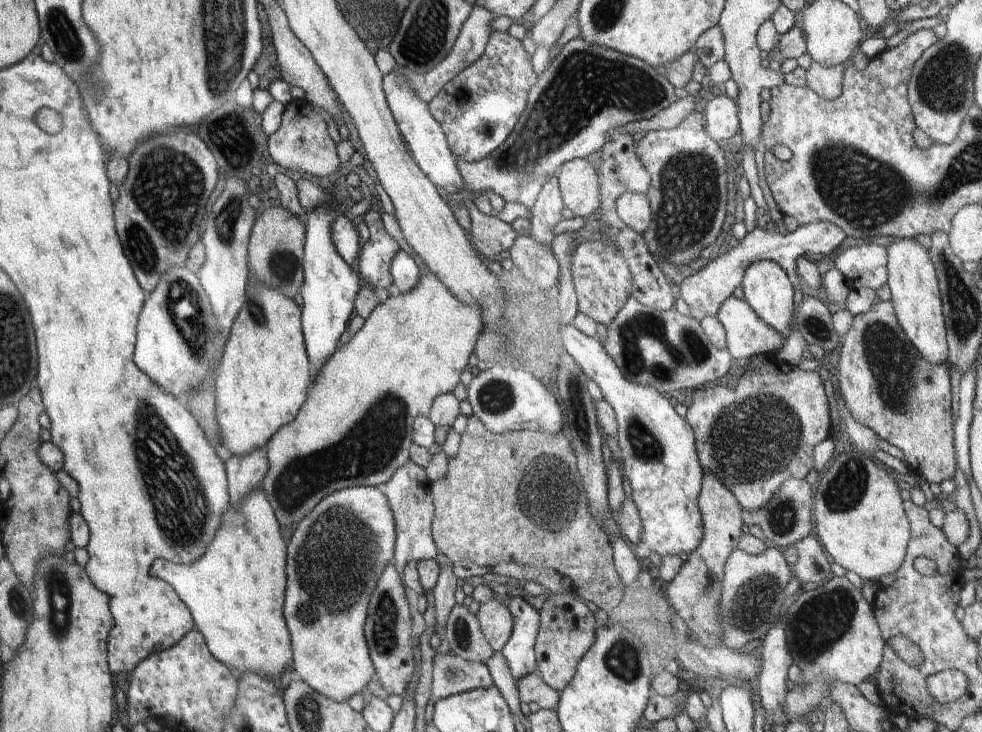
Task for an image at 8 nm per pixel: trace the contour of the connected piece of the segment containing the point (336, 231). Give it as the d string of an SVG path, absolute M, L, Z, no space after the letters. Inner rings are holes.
M338 214L330 228L334 248L344 262L352 266L359 256L360 242L356 222L350 222L345 214Z

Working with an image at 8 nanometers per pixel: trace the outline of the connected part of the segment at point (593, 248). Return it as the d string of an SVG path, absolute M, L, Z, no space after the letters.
M591 241L581 244L574 248L574 255L571 256L571 276L579 312L596 323L610 326L633 288L631 273L622 256L606 242Z

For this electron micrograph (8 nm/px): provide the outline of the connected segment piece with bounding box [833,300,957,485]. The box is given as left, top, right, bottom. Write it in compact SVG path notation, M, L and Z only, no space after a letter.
M878 301L866 313L854 316L848 333L842 338L838 350L840 361L833 379L837 382L844 403L852 417L870 428L882 440L904 454L910 471L938 485L955 478L956 454L953 441L952 386L947 365L930 365L913 348L897 322L891 301Z

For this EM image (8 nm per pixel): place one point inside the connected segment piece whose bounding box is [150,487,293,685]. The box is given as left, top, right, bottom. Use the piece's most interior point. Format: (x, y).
(235, 591)

